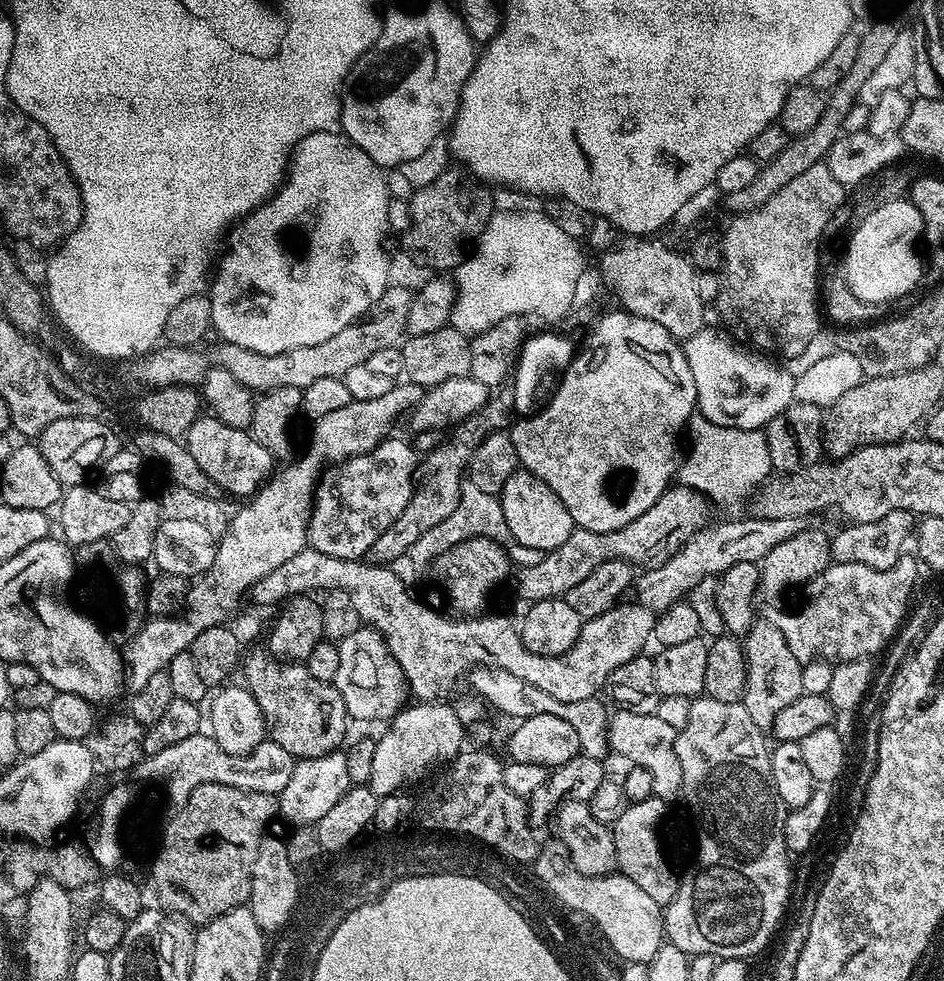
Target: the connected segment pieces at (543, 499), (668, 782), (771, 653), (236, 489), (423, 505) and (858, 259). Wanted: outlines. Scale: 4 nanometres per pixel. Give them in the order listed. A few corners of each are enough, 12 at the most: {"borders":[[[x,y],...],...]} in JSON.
{"borders":[[[532,472],[510,474],[498,499],[510,534],[549,552],[574,525]],[[611,713],[608,743],[650,770],[653,796],[679,801],[677,728],[654,714]],[[775,622],[742,643],[742,703],[768,730],[805,693],[804,665]],[[201,414],[190,458],[221,493],[248,498],[274,457],[251,431]],[[501,386],[416,466],[406,510],[370,546],[388,566],[458,507],[474,450],[514,423]],[[907,198],[855,225],[842,276],[891,305],[926,276],[924,219]]]}

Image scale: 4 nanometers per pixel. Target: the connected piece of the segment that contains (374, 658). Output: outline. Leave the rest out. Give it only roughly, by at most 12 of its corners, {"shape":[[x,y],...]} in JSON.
{"shape":[[382,634],[338,641],[334,683],[353,721],[387,722],[410,700]]}

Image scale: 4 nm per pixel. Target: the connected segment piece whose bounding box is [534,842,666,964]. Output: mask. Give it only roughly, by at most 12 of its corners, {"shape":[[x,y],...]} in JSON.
{"shape":[[559,842],[534,856],[553,901],[629,964],[665,943],[662,906],[619,874],[587,876]]}

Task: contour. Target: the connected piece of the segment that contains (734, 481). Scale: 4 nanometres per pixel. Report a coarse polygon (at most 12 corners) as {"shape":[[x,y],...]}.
{"shape":[[694,414],[678,480],[713,505],[773,475],[763,431]]}

